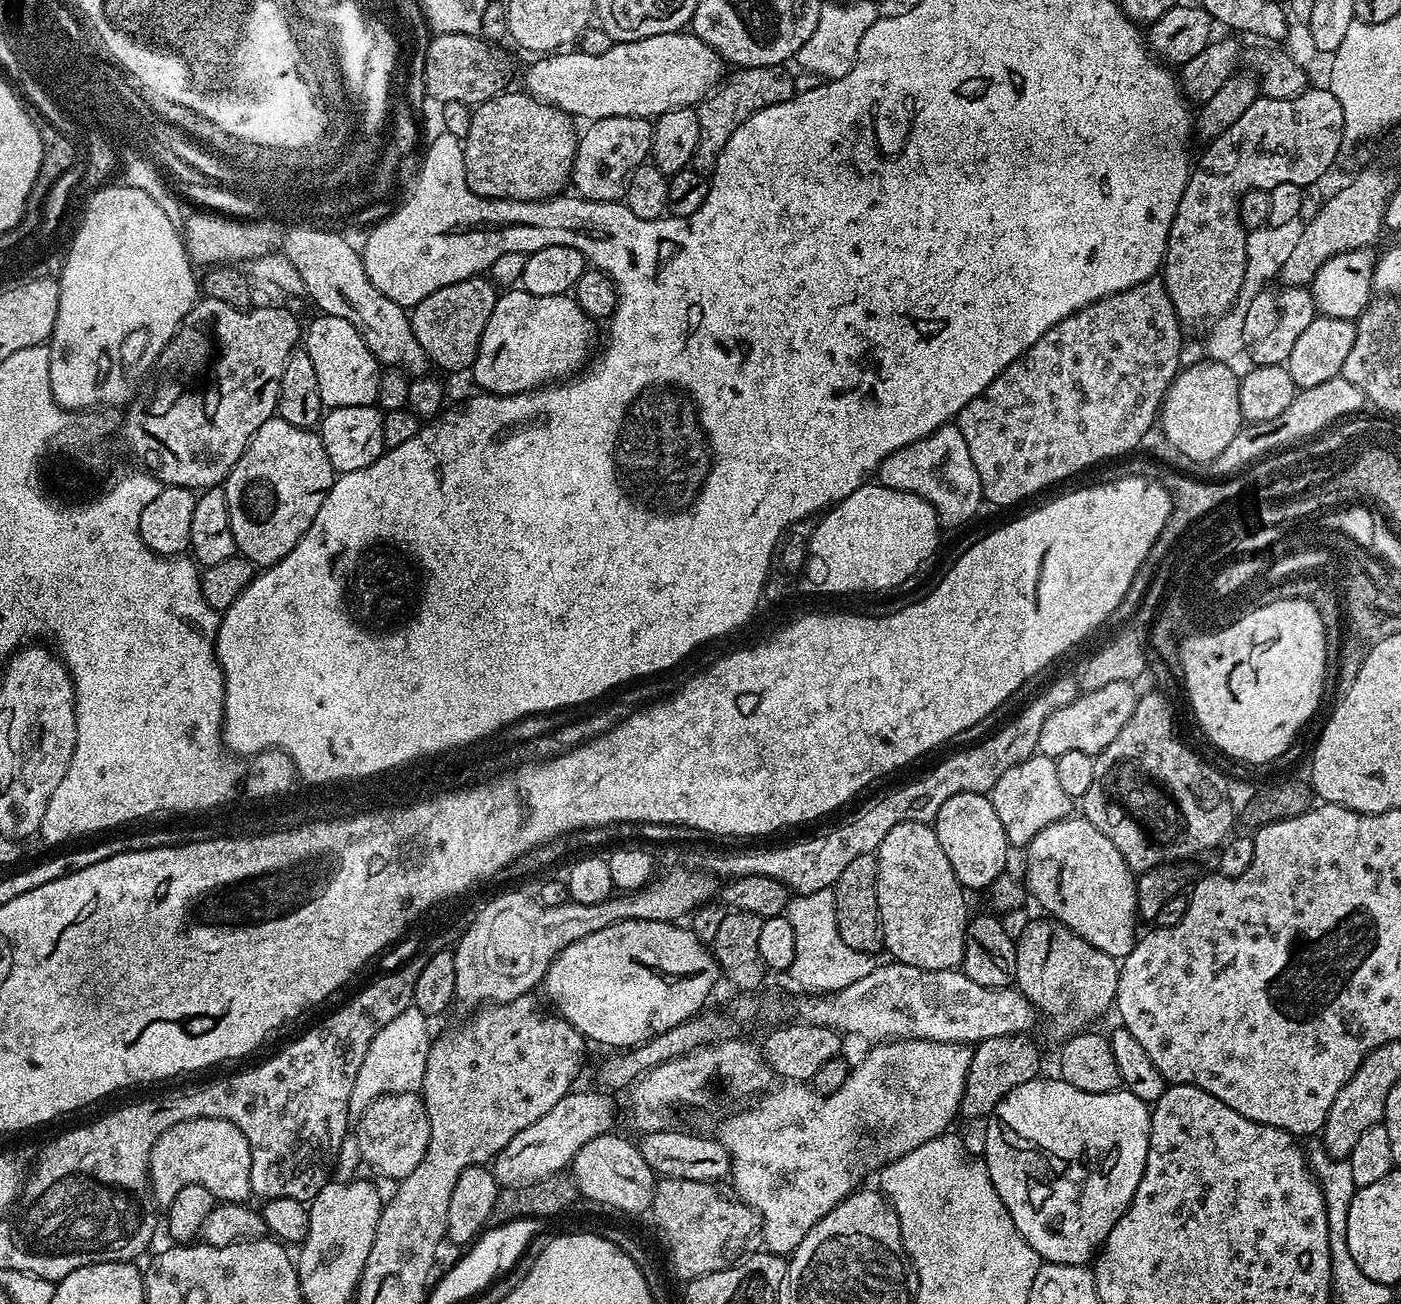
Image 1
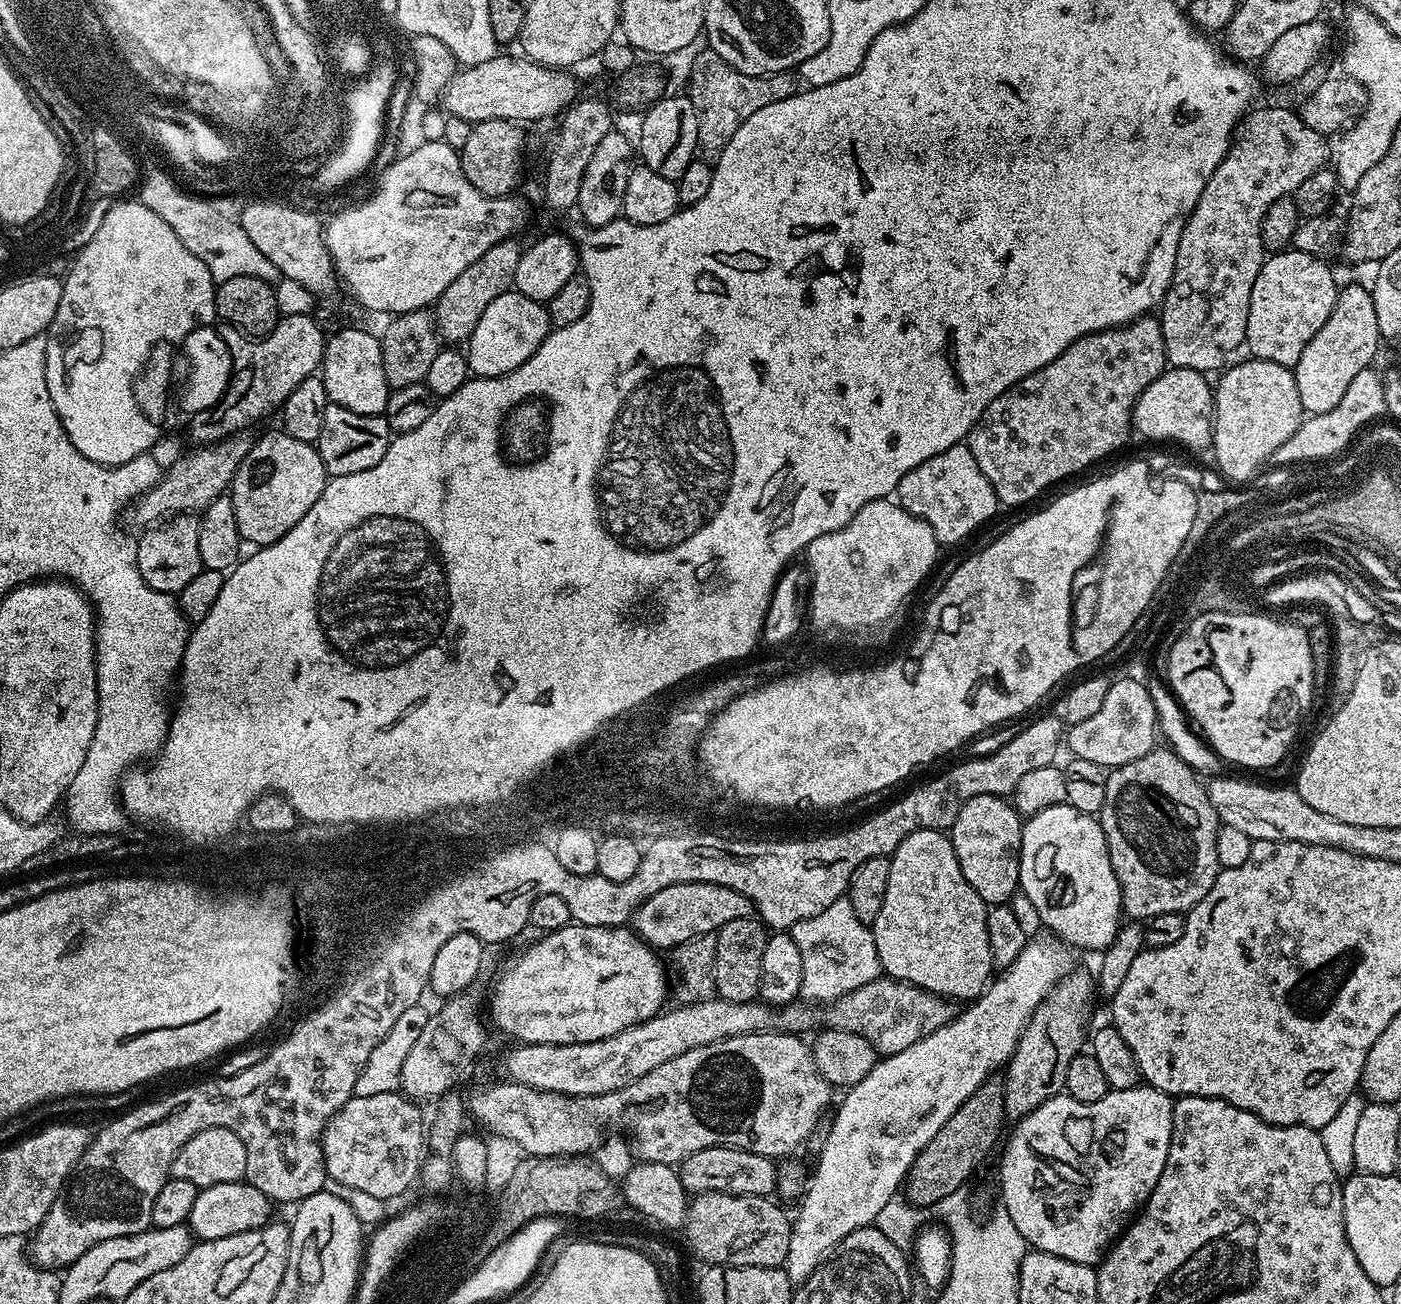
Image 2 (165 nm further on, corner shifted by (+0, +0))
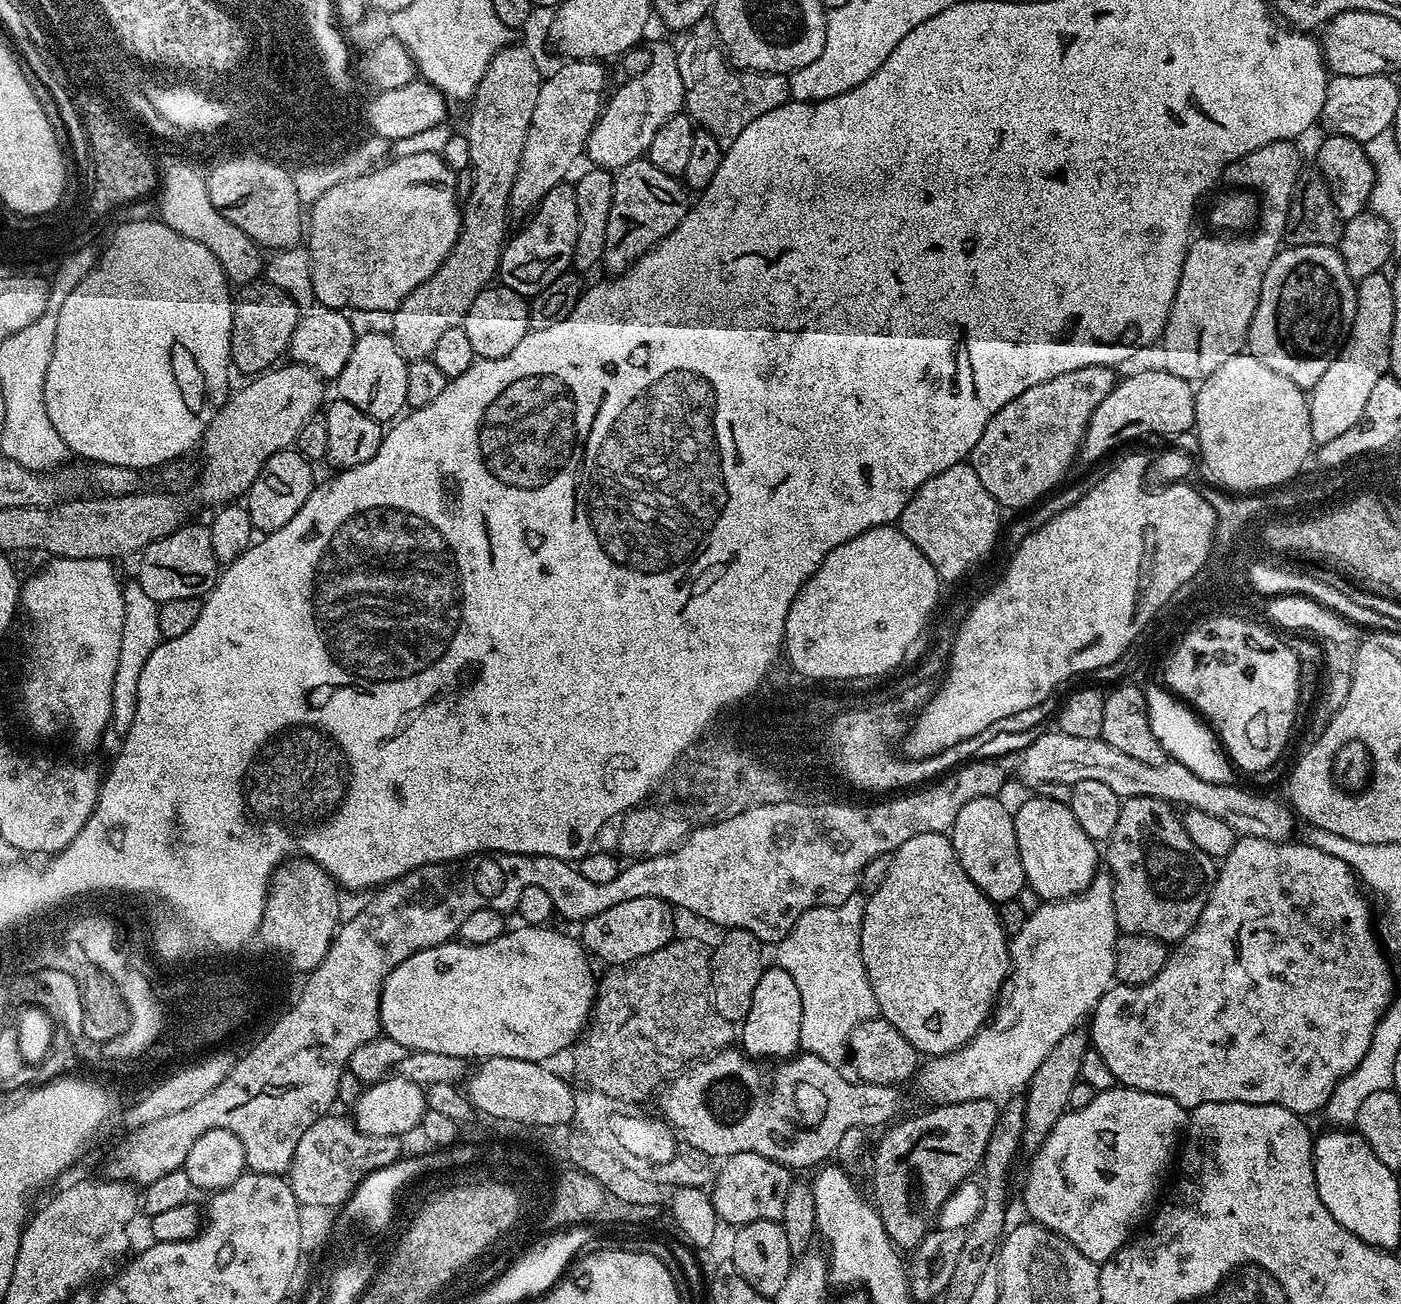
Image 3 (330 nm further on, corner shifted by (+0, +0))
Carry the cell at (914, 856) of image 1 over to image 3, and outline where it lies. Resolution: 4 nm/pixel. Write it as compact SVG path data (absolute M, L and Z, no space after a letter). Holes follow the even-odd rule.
M923 832L906 838L906 842L902 842L902 846L898 846L896 851L891 853L888 873L879 885L871 889L870 894L872 897L869 895L864 902L860 949L868 981L874 990L879 1015L888 1020L890 1026L894 1026L894 1030L898 1030L898 1034L902 1034L902 1038L906 1038L906 1042L910 1042L910 1046L916 1048L917 1053L924 1055L925 1052L925 1057L945 1056L958 1050L966 1042L970 1042L970 1038L974 1038L974 1034L991 1016L993 1007L1010 976L1010 940L1000 921L997 905L984 896L982 890L974 886L974 882L970 882L966 870L962 870L958 862L951 839L943 832Z

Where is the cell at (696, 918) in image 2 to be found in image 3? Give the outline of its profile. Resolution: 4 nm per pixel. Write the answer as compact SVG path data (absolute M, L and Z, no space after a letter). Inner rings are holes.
M649 896L646 898L630 898L624 902L618 902L617 905L610 906L606 910L602 910L598 914L594 914L589 920L583 921L579 925L578 939L595 959L597 956L598 959L605 960L608 966L627 966L633 960L642 958L646 954L672 943L674 933L672 933L671 911L673 912L673 909L666 900L650 898Z

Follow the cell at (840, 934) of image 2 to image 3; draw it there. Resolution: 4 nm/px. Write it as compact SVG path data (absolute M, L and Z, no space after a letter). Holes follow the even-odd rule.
M853 894L848 899L842 901L841 904L834 906L826 906L825 908L811 908L806 914L802 914L802 918L798 918L796 925L792 927L786 935L775 945L776 960L775 963L782 969L786 970L786 974L790 974L790 978L794 978L794 982L798 985L798 994L802 994L802 1030L800 1031L800 1048L807 1055L822 1058L822 1062L830 1062L837 1066L843 1065L849 1059L848 1039L854 1030L854 1026L858 1026L864 1020L871 1020L877 1015L876 999L874 998L874 990L868 981L866 974L866 966L862 962L862 950L860 949L860 931L862 930L862 918L864 917L865 897L860 894Z

